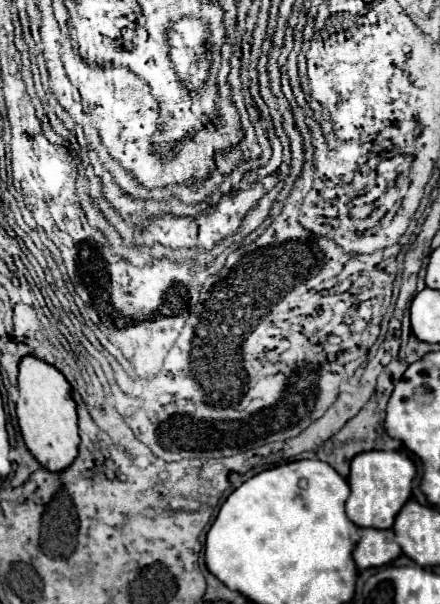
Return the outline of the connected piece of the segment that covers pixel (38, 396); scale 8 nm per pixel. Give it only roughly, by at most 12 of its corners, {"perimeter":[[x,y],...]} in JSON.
{"perimeter":[[20,360],[16,412],[24,442],[52,472],[80,444],[66,376]]}

